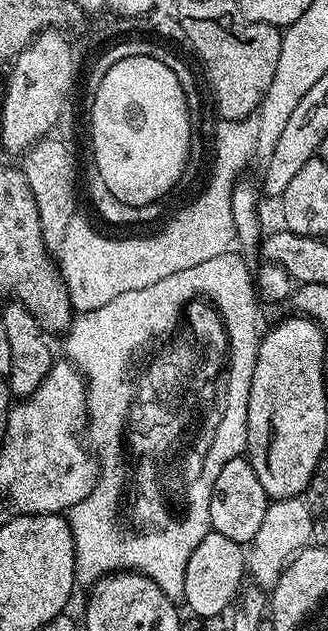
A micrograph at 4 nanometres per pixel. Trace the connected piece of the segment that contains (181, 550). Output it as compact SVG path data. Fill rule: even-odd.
M229 250L225 254L217 254L217 258L208 258L197 266L189 266L189 270L177 270L177 274L168 274L166 278L161 278L161 282L153 282L153 286L141 286L141 290L125 290L125 294L117 294L117 298L105 302L105 306L78 313L72 319L71 327L65 333L65 356L82 372L87 382L85 436L89 441L90 451L99 461L99 481L95 483L95 488L66 513L69 526L73 530L75 579L80 585L96 584L109 572L130 570L145 574L153 582L157 582L157 586L161 586L161 590L165 590L171 600L182 601L185 594L185 566L189 562L189 554L193 554L193 550L197 550L197 542L201 542L201 538L205 538L205 534L212 531L209 502L213 482L217 482L217 474L221 474L225 462L233 462L233 458L243 456L247 450L249 386L253 382L253 366L257 366L257 350L261 339L259 307L261 301L257 295L252 265L245 263L238 251ZM194 296L208 296L212 300L210 303L222 320L227 334L229 360L231 356L231 369L227 372L227 397L223 400L223 413L218 413L210 455L205 457L205 462L165 464L163 430L169 430L173 436L181 436L183 418L189 415L187 399L200 387L201 378L187 378L185 384L173 384L169 386L169 390L157 392L157 410L139 408L133 403L132 385L127 385L127 367L131 364L131 355L138 348L145 347L150 340L158 341L178 325L179 317L186 309L183 307ZM149 556L152 558L151 562L142 562Z

